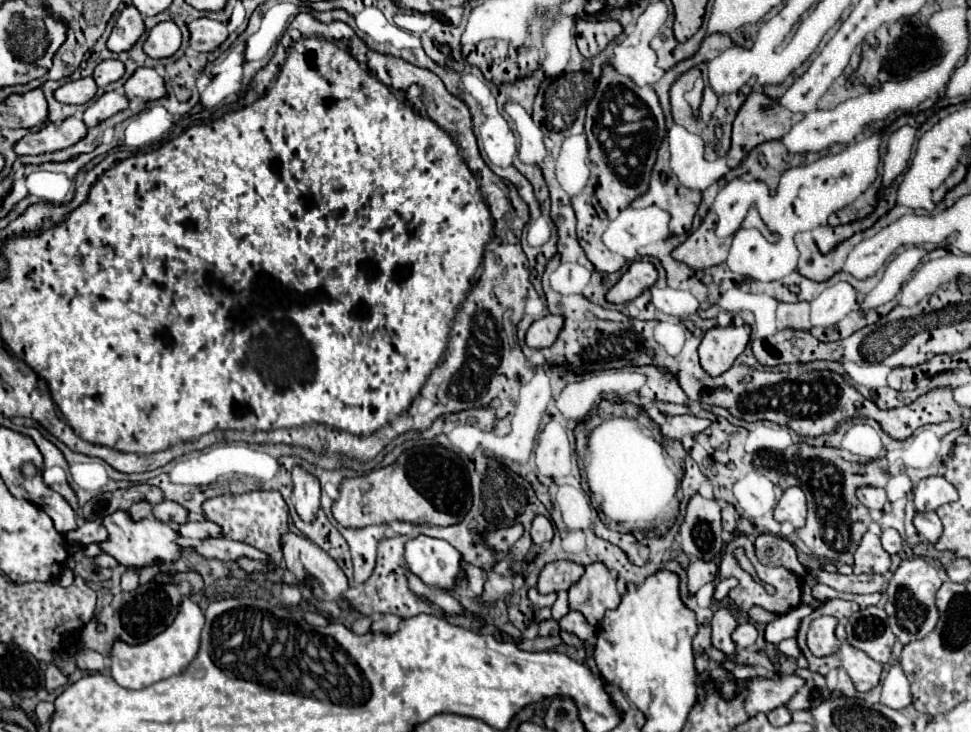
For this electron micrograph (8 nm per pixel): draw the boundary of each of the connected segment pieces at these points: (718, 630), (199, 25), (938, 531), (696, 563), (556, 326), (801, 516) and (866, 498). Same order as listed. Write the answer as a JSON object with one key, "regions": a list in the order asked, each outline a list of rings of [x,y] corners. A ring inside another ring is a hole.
{"regions":[[[[718,609],[712,617],[712,645],[726,655],[726,659],[736,659],[736,645],[730,635],[736,629],[736,621],[728,609]]],[[[194,19],[188,23],[190,27],[190,47],[194,51],[214,51],[218,49],[226,37],[228,37],[228,29],[224,23],[214,21],[214,19]]],[[[934,511],[928,513],[916,513],[914,517],[914,525],[918,529],[918,535],[924,537],[930,543],[936,543],[942,535],[942,521]]],[[[694,559],[688,567],[688,593],[696,595],[698,589],[706,583],[714,583],[718,579],[718,567],[712,561]]],[[[546,315],[540,321],[534,321],[532,327],[526,333],[526,345],[532,349],[544,349],[552,347],[556,343],[556,335],[564,327],[564,317],[562,315]]],[[[788,487],[784,491],[784,495],[780,497],[776,511],[774,511],[774,519],[778,523],[792,523],[796,529],[804,527],[806,523],[806,495],[804,491],[800,491],[800,487]]],[[[860,487],[856,497],[872,511],[882,511],[888,497],[886,497],[886,491],[884,489],[878,489],[878,487]]]]}

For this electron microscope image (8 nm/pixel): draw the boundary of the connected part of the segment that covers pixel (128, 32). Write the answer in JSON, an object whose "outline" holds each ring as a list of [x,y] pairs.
{"outline":[[[134,5],[126,7],[112,29],[112,35],[108,39],[108,49],[116,53],[128,51],[144,35],[144,31],[146,27],[144,27],[144,17],[140,15],[140,11]]]}

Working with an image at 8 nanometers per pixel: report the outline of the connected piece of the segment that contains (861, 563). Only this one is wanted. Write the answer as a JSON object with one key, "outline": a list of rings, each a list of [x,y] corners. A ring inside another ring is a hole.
{"outline":[[[866,533],[860,547],[854,553],[854,575],[860,573],[888,573],[890,555],[882,549],[880,537],[874,533]]]}

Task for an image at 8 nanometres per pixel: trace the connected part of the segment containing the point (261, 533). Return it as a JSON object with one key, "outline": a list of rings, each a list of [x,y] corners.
{"outline":[[[252,491],[244,495],[220,495],[208,499],[202,505],[206,519],[218,523],[222,527],[224,537],[248,543],[264,553],[270,555],[274,565],[280,565],[282,551],[280,551],[280,535],[288,531],[288,505],[284,503],[278,491]]]}

